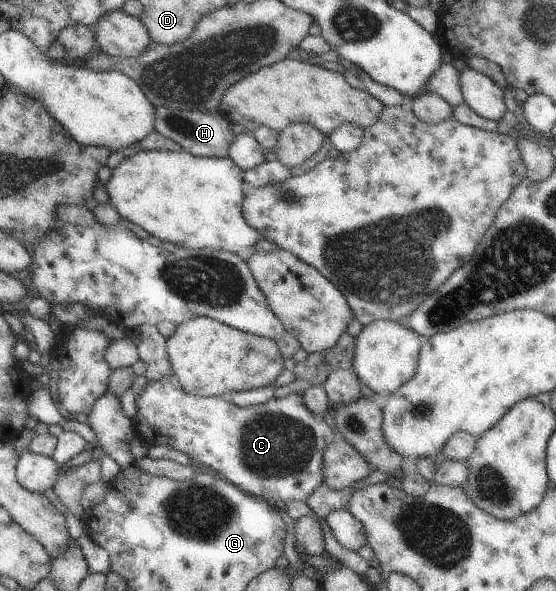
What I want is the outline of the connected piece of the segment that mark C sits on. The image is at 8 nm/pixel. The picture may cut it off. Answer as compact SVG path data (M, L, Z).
M174 373L157 382L144 382L137 396L136 436L148 447L161 444L184 452L191 459L223 474L243 492L264 498L268 503L307 501L324 482L324 451L339 438L323 416L309 411L301 394L271 398L265 404L239 408L227 397L198 397L183 390Z

